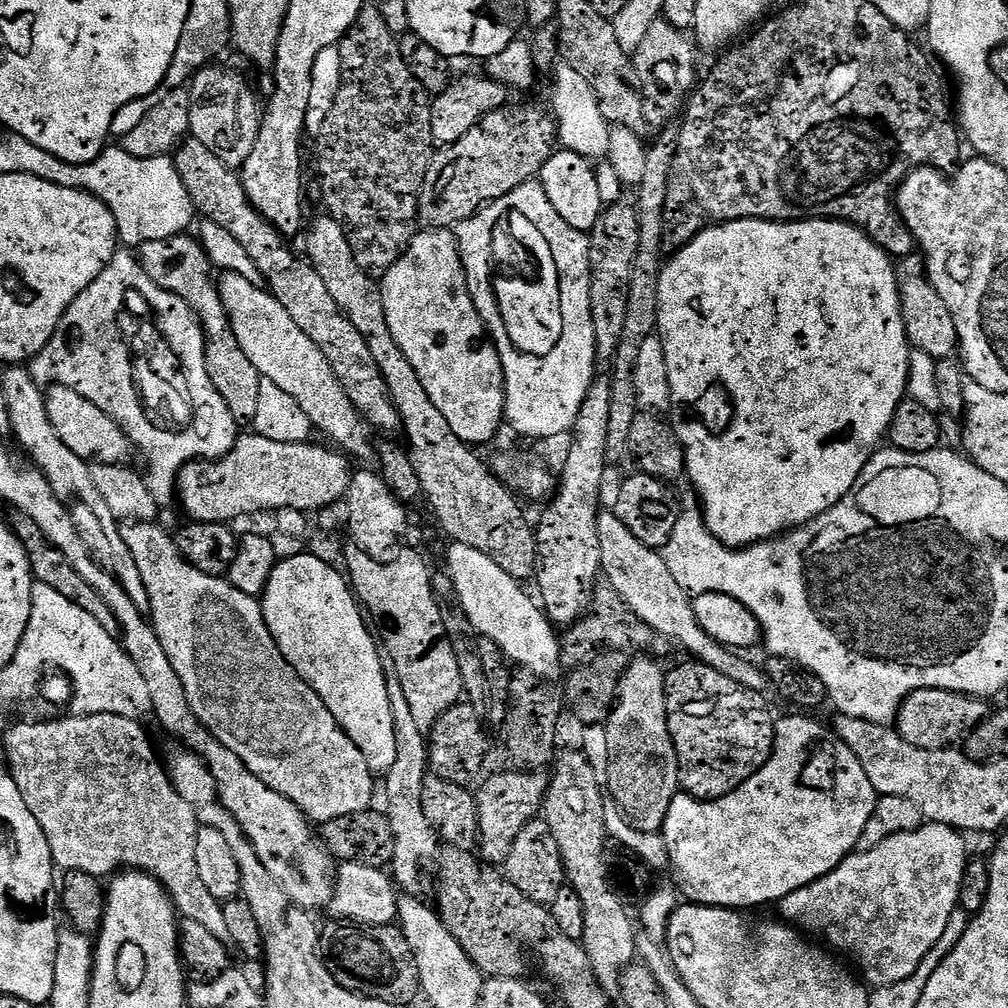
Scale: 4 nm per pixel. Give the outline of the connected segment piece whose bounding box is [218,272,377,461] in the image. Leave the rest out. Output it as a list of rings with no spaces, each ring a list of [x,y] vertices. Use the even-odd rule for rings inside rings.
[[[224,272],[218,283],[220,297],[238,344],[245,351],[246,358],[254,363],[261,377],[272,380],[279,389],[290,394],[312,423],[313,429],[329,436],[333,445],[340,444],[336,446],[343,453],[375,461],[377,445],[372,444],[373,433],[354,402],[350,402],[322,350],[297,326],[286,308],[270,291],[254,286],[250,280],[236,273]]]

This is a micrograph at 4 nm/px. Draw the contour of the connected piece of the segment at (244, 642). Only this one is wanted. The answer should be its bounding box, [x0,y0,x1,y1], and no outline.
[123,522,374,825]

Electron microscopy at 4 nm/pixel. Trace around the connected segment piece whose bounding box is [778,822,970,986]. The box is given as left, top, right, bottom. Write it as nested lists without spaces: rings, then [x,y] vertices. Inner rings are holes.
[[[925,822],[918,830],[896,834],[867,850],[857,850],[830,874],[778,901],[779,919],[813,937],[821,936],[816,938],[829,949],[845,952],[850,959],[857,960],[868,971],[869,985],[904,982],[922,966],[926,954],[934,950],[946,933],[950,916],[960,908],[964,872],[970,863],[968,844],[964,840],[967,840],[965,833],[959,828]]]

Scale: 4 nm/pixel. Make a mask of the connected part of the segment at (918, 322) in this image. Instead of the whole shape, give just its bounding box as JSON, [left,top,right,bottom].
[896,255,960,361]

